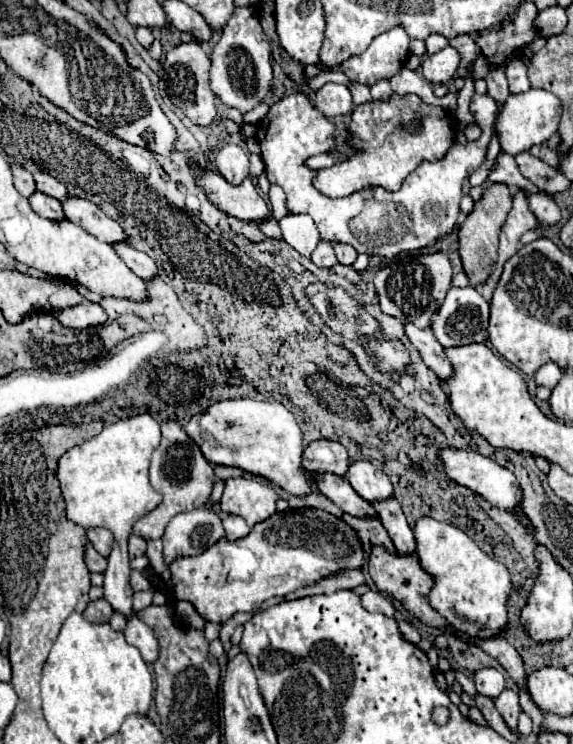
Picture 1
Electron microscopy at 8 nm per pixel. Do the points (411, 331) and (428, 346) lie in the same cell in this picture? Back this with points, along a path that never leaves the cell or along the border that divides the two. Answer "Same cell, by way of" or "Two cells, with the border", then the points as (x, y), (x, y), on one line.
Same cell, by way of (430, 343)

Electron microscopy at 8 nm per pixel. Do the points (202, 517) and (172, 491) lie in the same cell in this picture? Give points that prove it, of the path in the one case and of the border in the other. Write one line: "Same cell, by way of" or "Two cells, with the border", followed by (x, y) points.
Two cells, with the border (161, 539), (164, 536), (168, 523), (176, 515), (187, 513), (206, 505)

